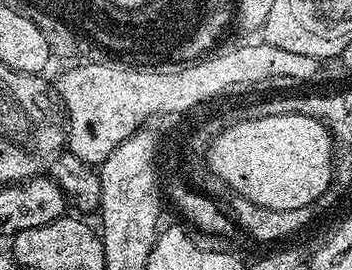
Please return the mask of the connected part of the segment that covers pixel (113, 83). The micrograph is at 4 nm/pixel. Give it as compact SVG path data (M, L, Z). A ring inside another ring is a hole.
M265 41L257 42L251 47L238 47L227 55L211 54L209 57L183 66L181 68L183 71L141 71L141 66L138 65L134 65L128 71L111 67L86 67L85 70L79 70L74 65L67 66L67 71L58 79L58 87L56 83L56 95L68 120L68 149L76 157L80 157L80 161L101 165L125 139L147 126L146 118L150 114L158 117L171 108L190 107L195 100L201 101L203 105L209 104L209 99L224 94L226 87L233 85L234 79L230 75L236 74L237 71L238 79L242 83L262 83L265 79L310 79L320 67L319 60L312 57L304 57L300 53L288 53L288 49L276 49Z

